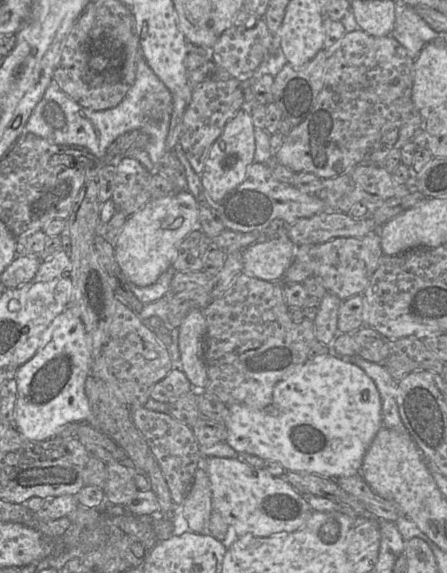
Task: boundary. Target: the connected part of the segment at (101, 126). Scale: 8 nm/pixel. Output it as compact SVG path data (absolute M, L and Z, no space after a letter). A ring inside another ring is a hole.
M144 59L138 63L136 78L124 99L106 110L91 110L65 94L52 80L33 109L25 131L56 145L83 147L97 158L105 158L108 147L122 134L139 130L148 136L167 138L172 112L172 94Z

